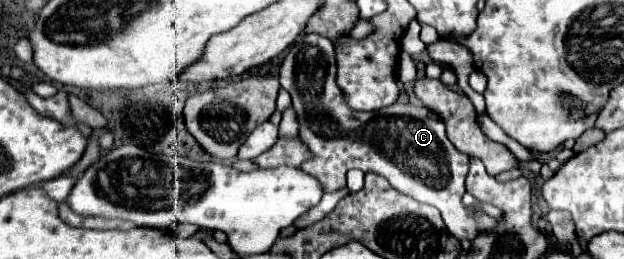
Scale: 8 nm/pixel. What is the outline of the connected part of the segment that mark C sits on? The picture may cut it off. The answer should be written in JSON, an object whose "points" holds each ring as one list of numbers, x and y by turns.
{"points":[[307,34,295,42,281,64,279,82,293,98,299,138,311,152,311,158,305,160,301,168,321,182,323,192,345,188,347,170,359,168,387,178,401,194,439,208,445,228,459,240,473,240,481,232,497,226,497,220,487,214,471,212,463,206,461,198,465,194,469,156,453,146,443,120,435,112,403,102,373,112,355,112,345,106,335,84,335,50,331,40]]}

